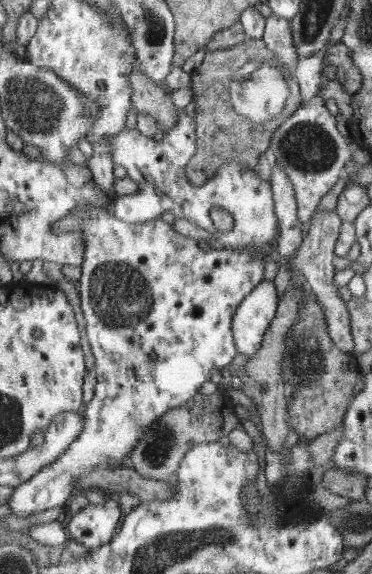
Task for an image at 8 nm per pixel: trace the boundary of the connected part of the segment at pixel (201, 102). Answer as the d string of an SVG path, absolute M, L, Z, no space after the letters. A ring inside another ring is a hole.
M246 39L227 49L206 52L200 65L191 75L192 92L191 99L195 103L195 126L197 126L197 150L191 162L185 166L185 178L193 186L201 186L207 179L213 177L219 168L231 161L241 164L243 168L255 170L259 156L269 153L271 150L272 136L274 132L302 106L302 96L298 79L286 69L283 62L277 59L277 54L271 51L265 44L252 42ZM249 60L272 61L288 85L289 94L283 103L281 112L271 120L264 122L251 122L245 117L233 111L229 103L229 82L233 79L233 72Z

